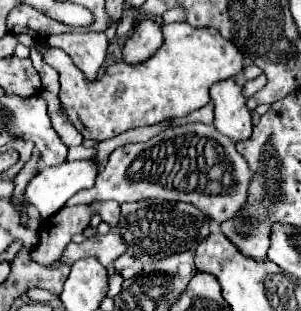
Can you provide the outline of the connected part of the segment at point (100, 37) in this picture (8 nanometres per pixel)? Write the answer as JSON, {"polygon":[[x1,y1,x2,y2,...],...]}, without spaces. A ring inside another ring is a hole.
{"polygon":[[82,32,82,34,56,34,48,38,48,44,62,48,88,80,96,78,98,68,106,58,108,38,104,32]]}

